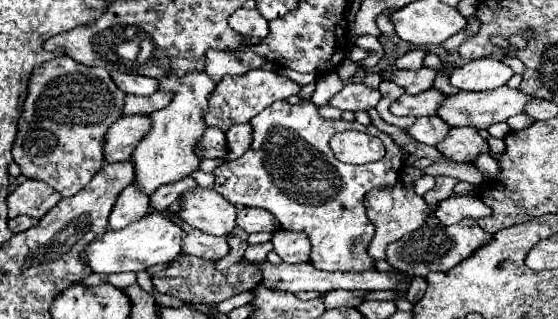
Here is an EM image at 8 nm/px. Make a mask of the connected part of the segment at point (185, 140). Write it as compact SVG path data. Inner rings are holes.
M189 72L181 78L169 74L163 78L161 90L171 92L173 98L167 108L149 114L151 130L147 132L147 136L143 136L143 140L131 154L131 162L135 166L135 182L145 194L151 194L155 192L155 188L181 180L189 176L193 170L197 170L199 158L195 156L193 146L203 136L205 130L203 116L207 112L207 98L213 92L213 88L215 82L207 76L207 72Z

